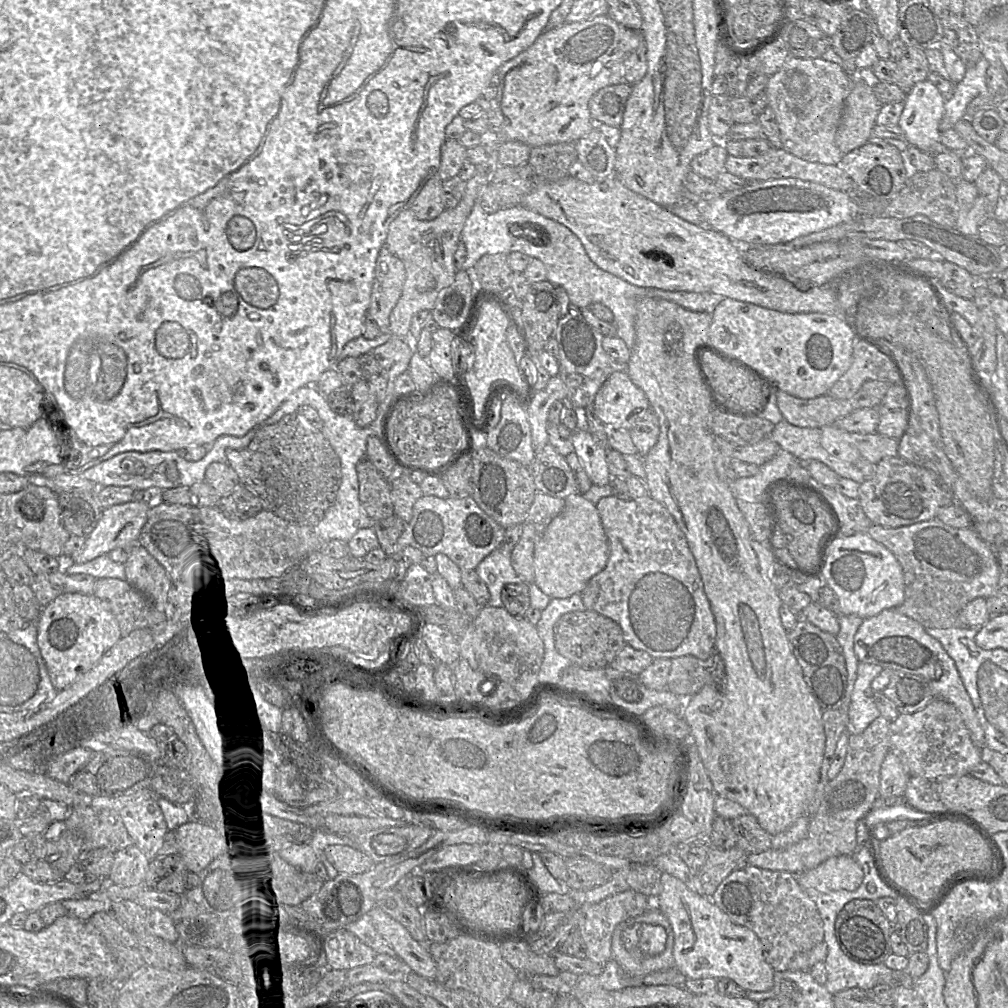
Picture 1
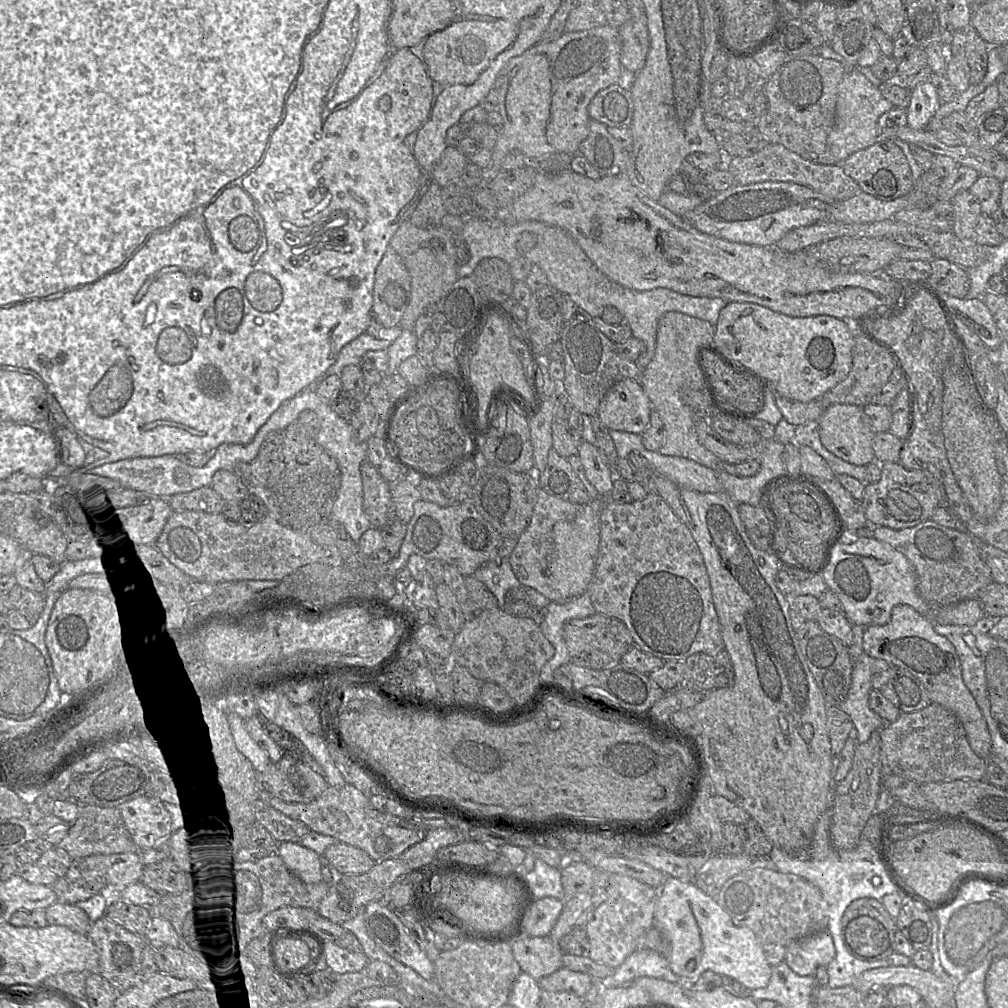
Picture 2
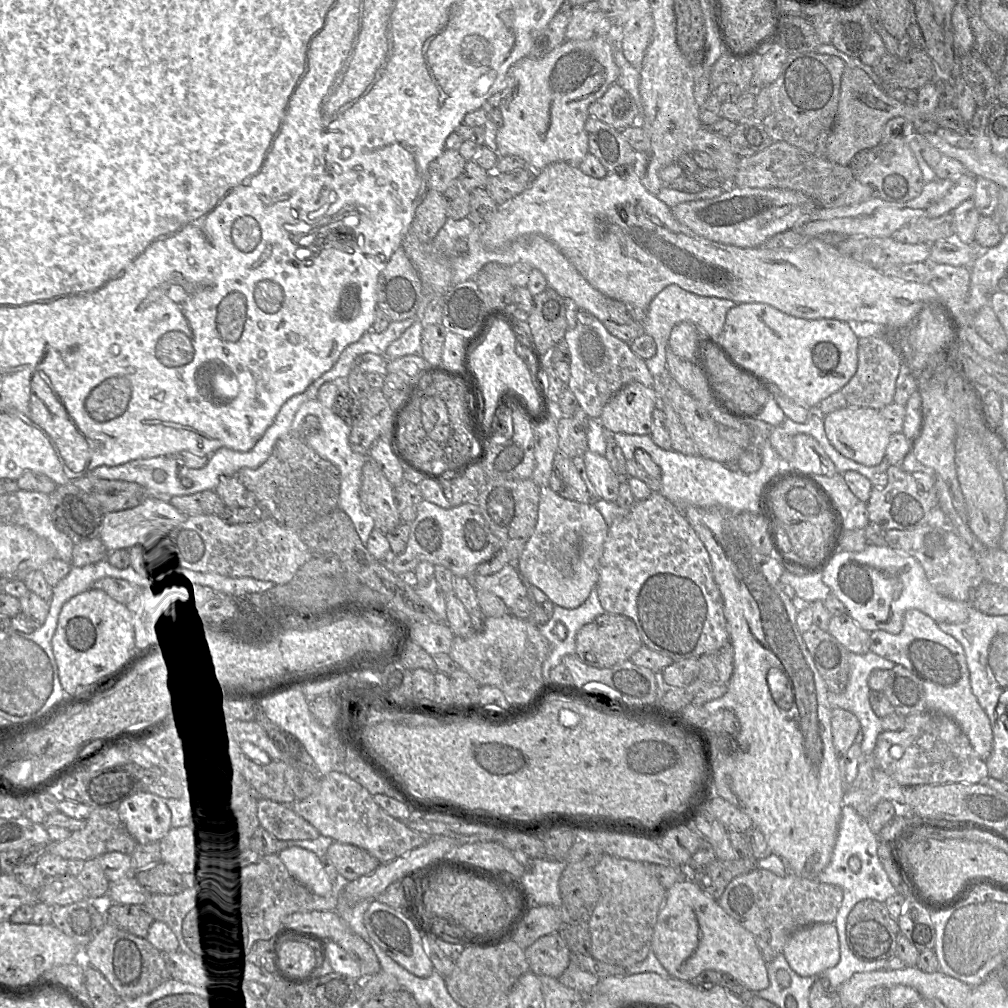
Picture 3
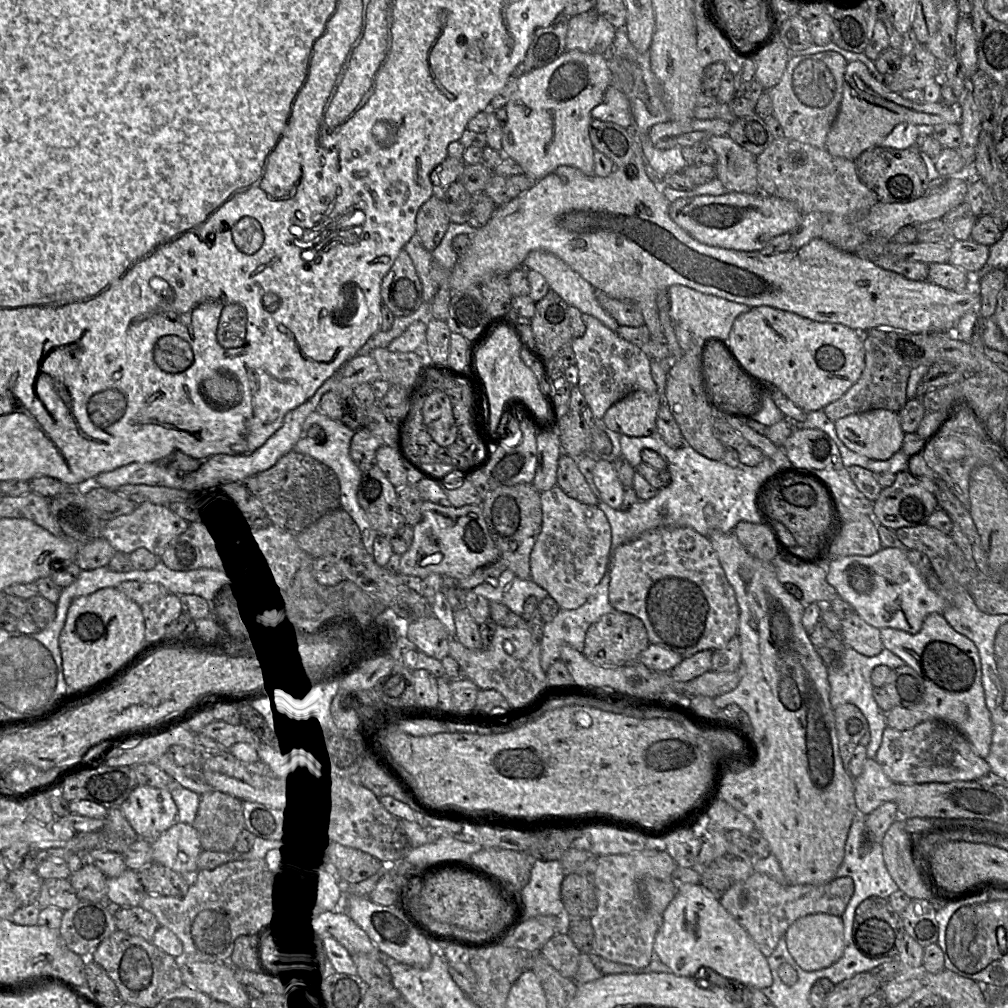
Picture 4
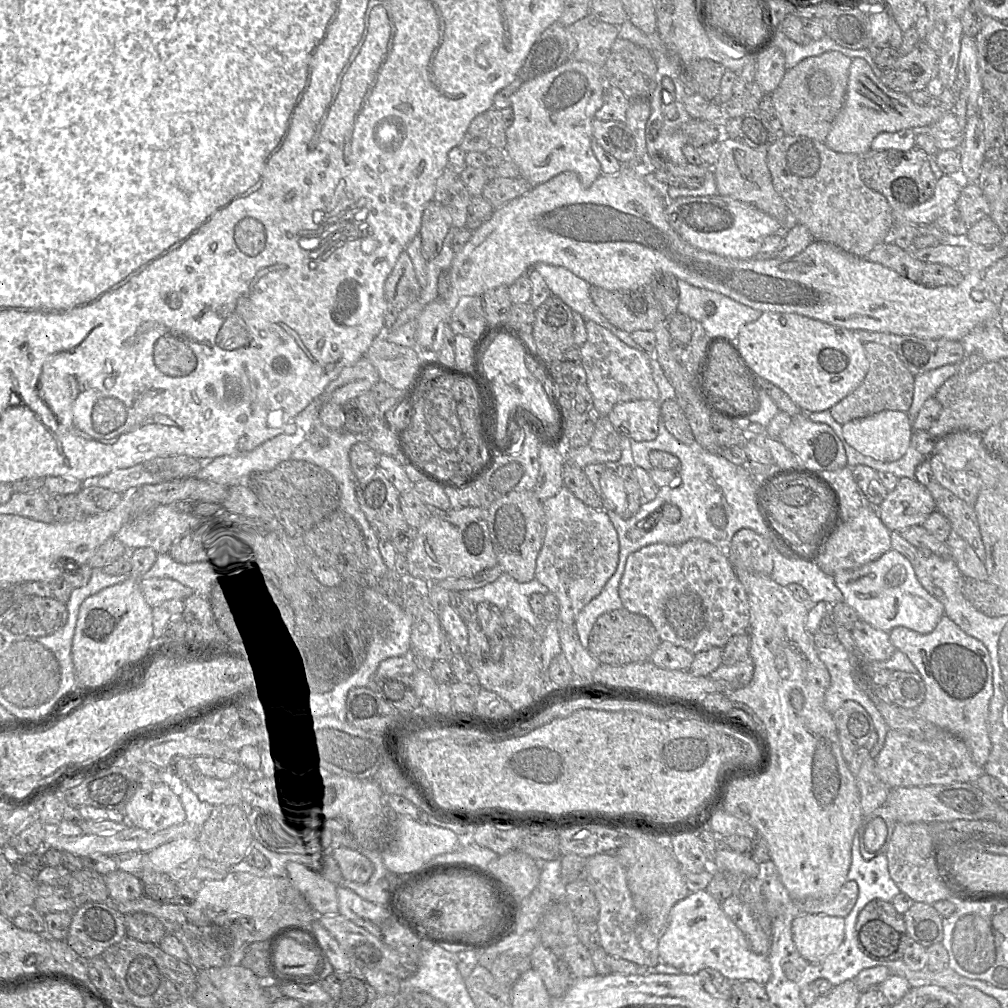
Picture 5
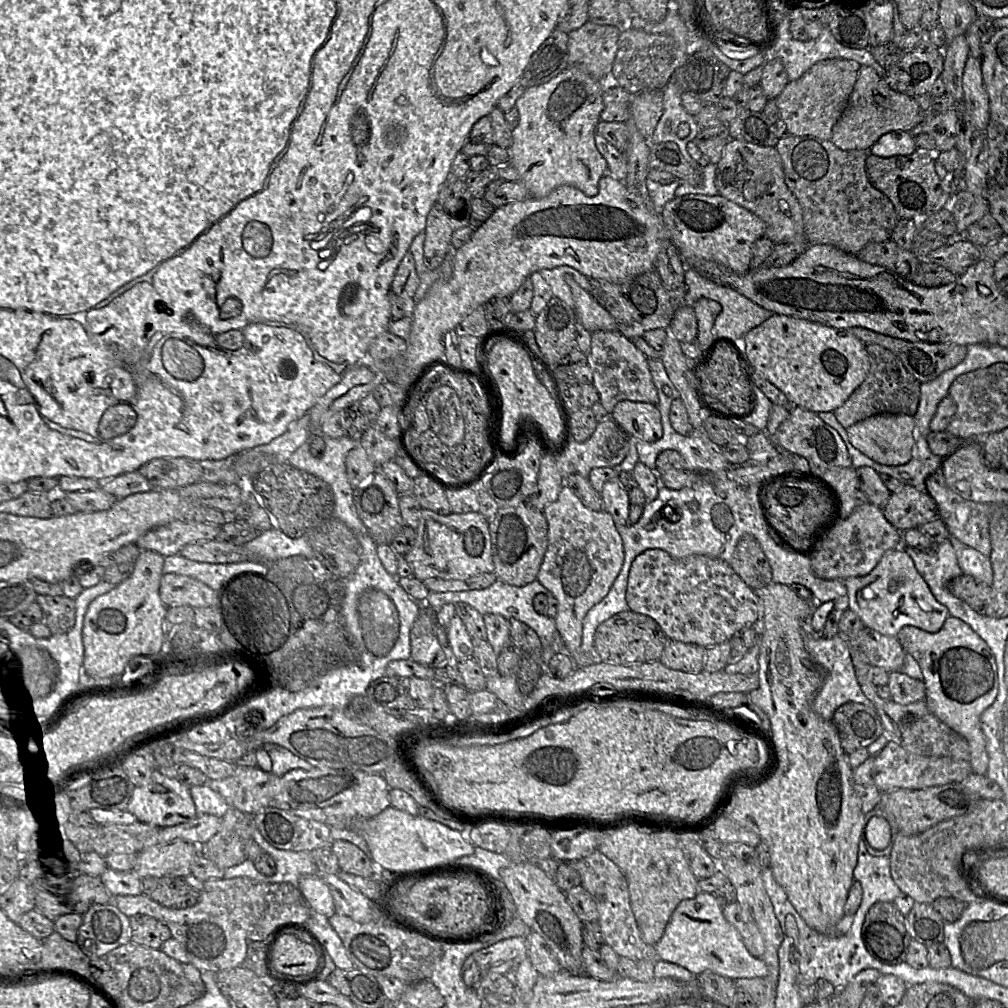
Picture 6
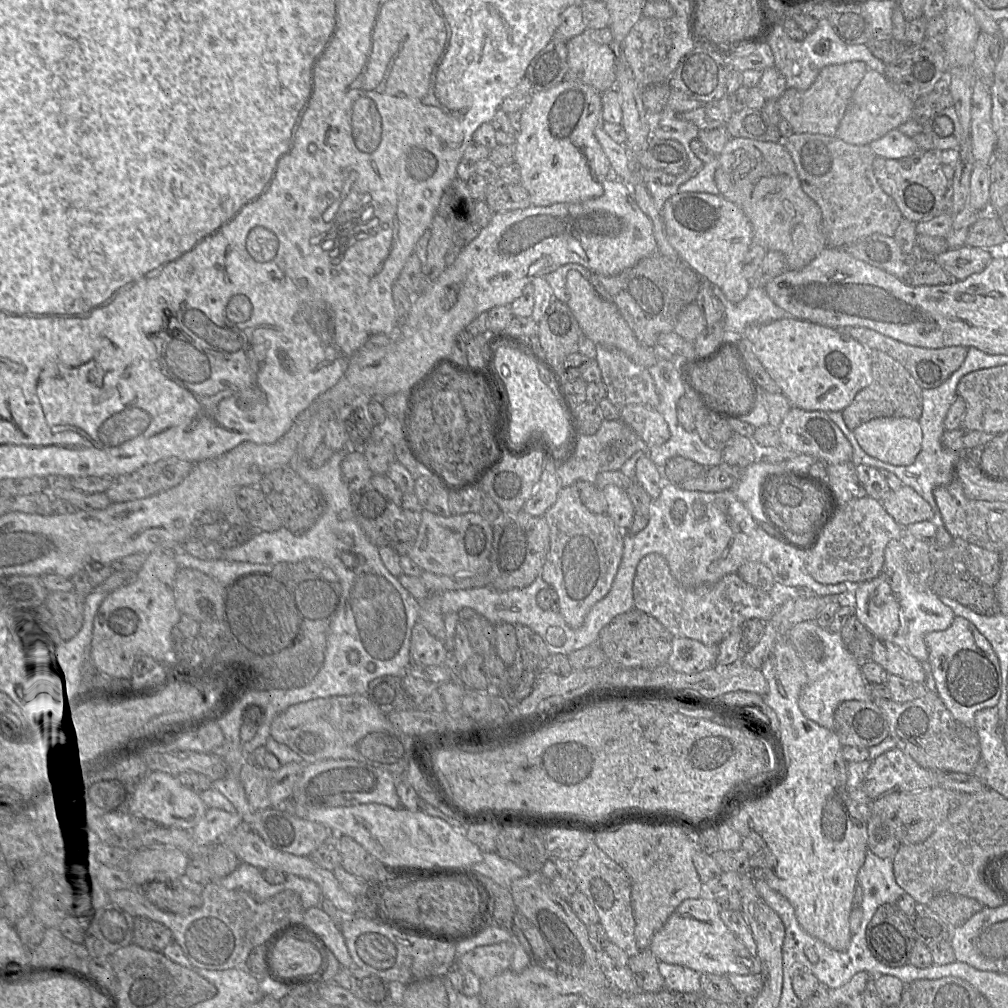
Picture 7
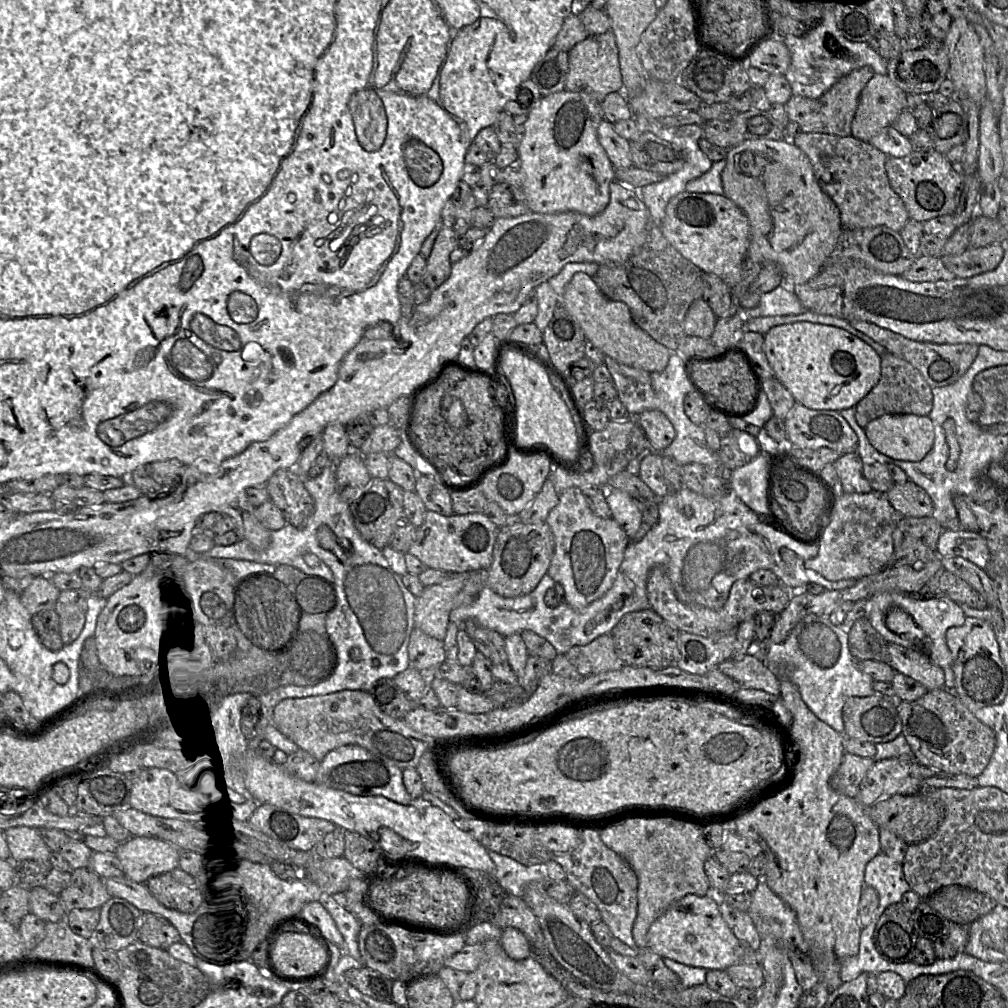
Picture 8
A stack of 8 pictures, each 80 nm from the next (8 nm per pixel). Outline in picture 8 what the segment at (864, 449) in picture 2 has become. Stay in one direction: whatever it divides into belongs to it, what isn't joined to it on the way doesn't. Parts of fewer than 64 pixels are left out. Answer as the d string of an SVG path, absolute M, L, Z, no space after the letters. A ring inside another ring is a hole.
M883 415L870 421L863 430L875 450L904 462L921 461L931 450L934 441L934 427L928 416Z

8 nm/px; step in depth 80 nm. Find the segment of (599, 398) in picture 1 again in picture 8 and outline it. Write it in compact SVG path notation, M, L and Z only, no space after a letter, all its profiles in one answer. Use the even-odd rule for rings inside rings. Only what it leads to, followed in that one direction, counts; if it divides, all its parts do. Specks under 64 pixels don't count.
M658 409L645 410L631 415L644 431L650 448L662 452L675 438L675 429L667 416Z

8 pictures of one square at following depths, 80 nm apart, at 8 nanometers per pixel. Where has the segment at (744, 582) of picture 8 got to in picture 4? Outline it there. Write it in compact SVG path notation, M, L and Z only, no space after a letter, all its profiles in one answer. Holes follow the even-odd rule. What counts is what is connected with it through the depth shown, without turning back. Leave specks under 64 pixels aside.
M658 527L645 531L632 541L615 548L609 562L608 573L610 582L608 588L609 602L616 611L628 613L639 618L645 625L650 645L658 645L669 651L675 652L684 659L689 658L704 650L718 650L723 647L738 633L739 606L735 591L729 583L721 566L719 558L712 547L708 537L703 536L689 527Z

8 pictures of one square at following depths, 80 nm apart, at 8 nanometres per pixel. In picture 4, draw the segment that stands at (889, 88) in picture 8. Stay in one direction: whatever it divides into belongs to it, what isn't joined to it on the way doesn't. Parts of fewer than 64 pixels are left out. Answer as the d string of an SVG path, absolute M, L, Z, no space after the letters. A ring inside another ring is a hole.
M848 62L844 73L842 100L827 134L825 149L832 156L854 161L862 152L879 146L879 142L900 123L960 126L960 115L956 107L947 107L938 102L917 104L904 99L900 93L890 91L878 82L862 62Z

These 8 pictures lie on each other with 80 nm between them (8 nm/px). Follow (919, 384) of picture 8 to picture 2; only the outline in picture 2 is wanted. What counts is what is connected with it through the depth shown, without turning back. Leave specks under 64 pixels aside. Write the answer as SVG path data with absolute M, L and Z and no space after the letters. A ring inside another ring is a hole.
M856 335L853 347L852 366L848 375L816 399L820 399L823 409L833 404L851 404L861 407L874 404L874 396L889 381L890 375L896 365L897 360L889 349L866 335Z

